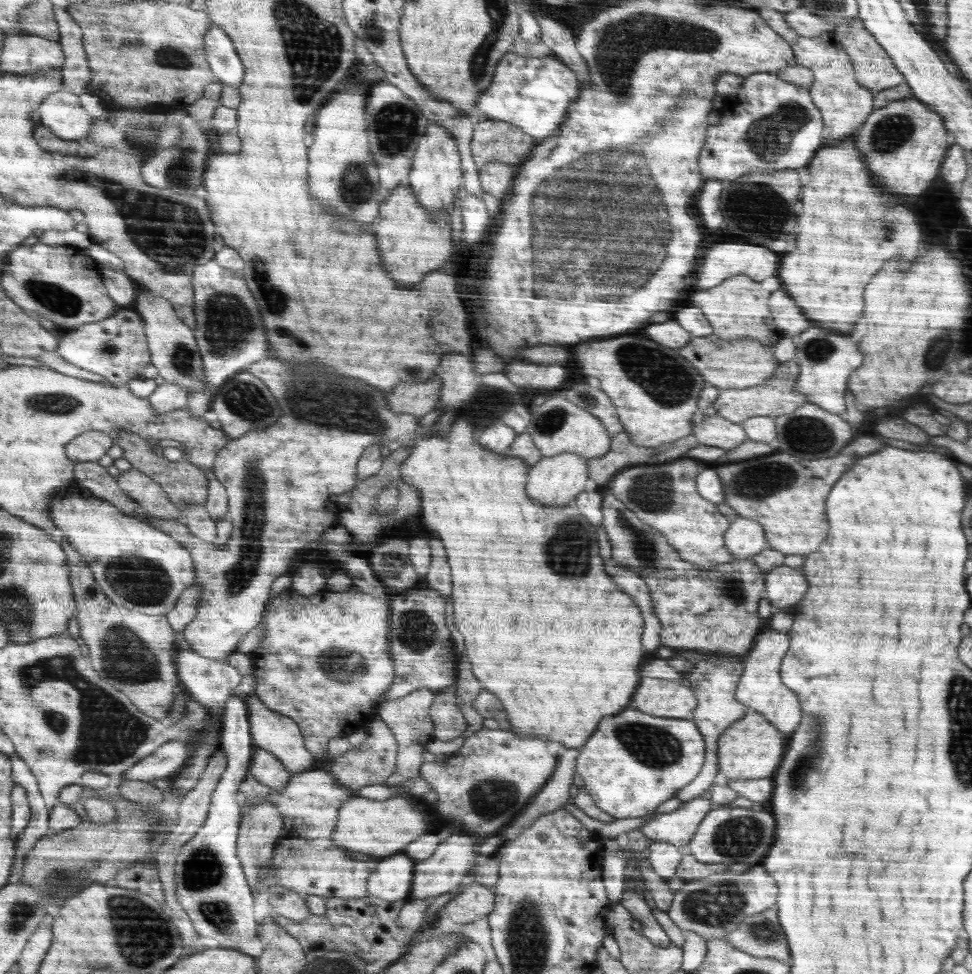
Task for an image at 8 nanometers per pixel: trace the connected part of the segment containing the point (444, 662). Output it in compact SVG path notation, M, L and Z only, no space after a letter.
M424 587L422 589L412 590L410 593L403 593L398 598L392 598L390 604L392 612L390 612L390 652L394 658L394 682L390 686L390 691L380 696L380 704L376 704L379 708L382 702L394 700L409 695L414 691L428 689L436 692L450 683L454 683L454 660L452 658L452 640L450 640L450 630L446 628L446 616L444 616L444 598L436 589Z

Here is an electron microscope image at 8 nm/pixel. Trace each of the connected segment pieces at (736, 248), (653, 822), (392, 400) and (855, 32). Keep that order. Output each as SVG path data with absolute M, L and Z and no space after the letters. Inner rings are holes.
M724 242L708 250L702 272L698 272L694 282L698 284L696 290L708 290L717 287L725 279L742 274L750 276L752 280L763 281L770 276L775 276L776 268L778 268L778 256L772 250L748 242Z
M698 797L683 802L680 808L670 814L656 814L640 830L649 841L667 843L679 848L694 840L698 828L711 810L711 801Z
M434 374L423 384L402 384L394 396L388 396L386 402L390 404L394 414L412 414L414 418L423 418L440 404L441 382L440 374Z
M860 17L854 18L854 20L846 22L846 24L835 25L833 34L837 37L838 42L842 44L846 52L849 53L850 60L853 61L854 72L857 74L857 80L874 95L880 92L880 90L894 88L900 82L904 82L902 73L898 72L893 58L882 48L881 44L878 44L877 38L873 33L865 28Z

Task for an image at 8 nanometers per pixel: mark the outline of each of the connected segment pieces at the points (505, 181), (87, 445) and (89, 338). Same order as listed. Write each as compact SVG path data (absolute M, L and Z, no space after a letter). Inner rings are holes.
M488 162L483 169L479 169L481 187L484 192L498 199L500 205L510 195L513 188L514 171L508 168L508 164L504 162Z
M89 430L68 444L66 449L72 461L76 463L88 463L99 461L102 456L108 455L110 448L114 448L116 444L116 439L110 433Z
M120 308L107 320L88 324L76 332L64 332L58 354L84 369L106 375L117 386L129 385L132 380L144 379L144 370L153 364L149 346L147 321L133 308Z

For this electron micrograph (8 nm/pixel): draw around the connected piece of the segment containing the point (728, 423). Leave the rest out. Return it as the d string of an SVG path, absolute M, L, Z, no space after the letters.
M699 416L694 419L693 433L692 439L698 444L716 446L723 450L736 448L748 439L741 423L720 416Z

